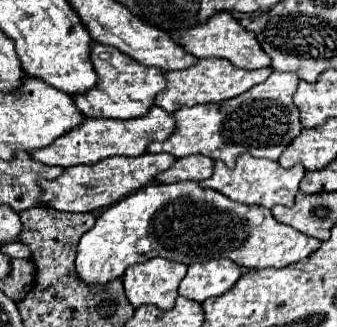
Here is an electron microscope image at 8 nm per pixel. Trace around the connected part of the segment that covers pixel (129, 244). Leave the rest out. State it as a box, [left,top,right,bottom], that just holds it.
[76,181,320,285]

